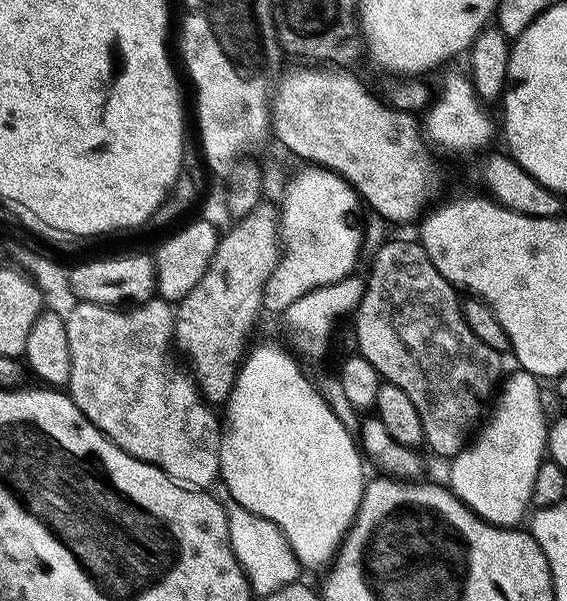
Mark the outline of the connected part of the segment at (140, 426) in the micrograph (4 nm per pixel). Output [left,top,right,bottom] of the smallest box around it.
[65,296,222,488]

